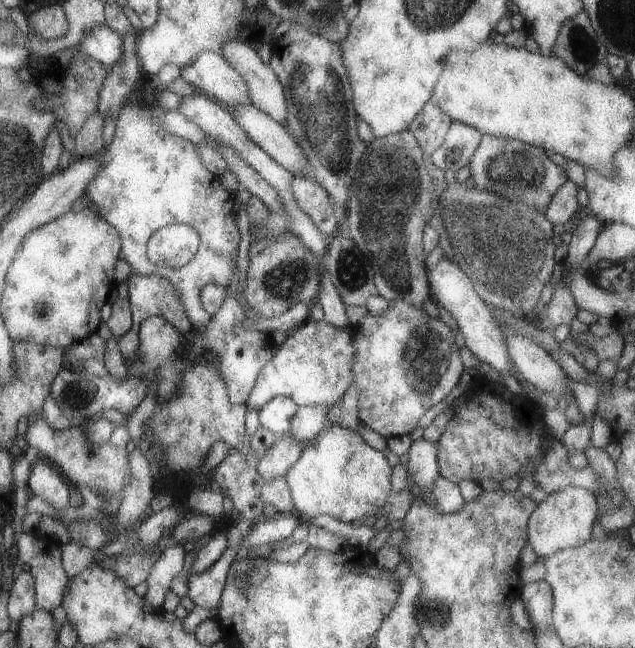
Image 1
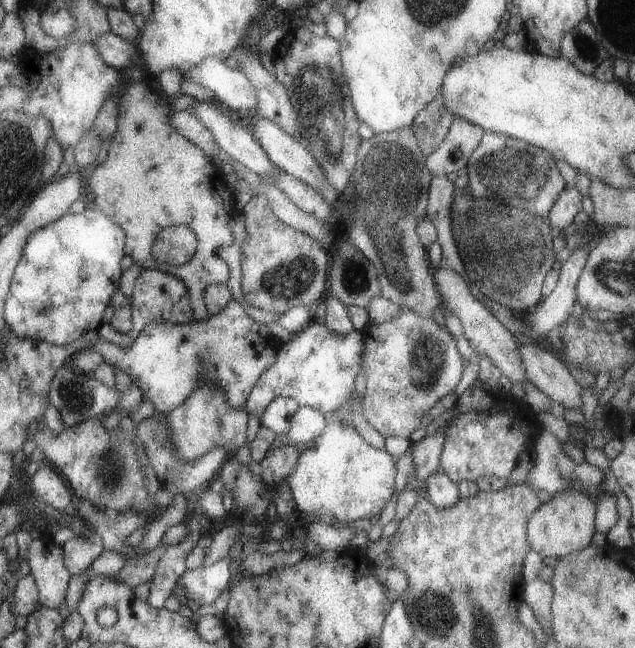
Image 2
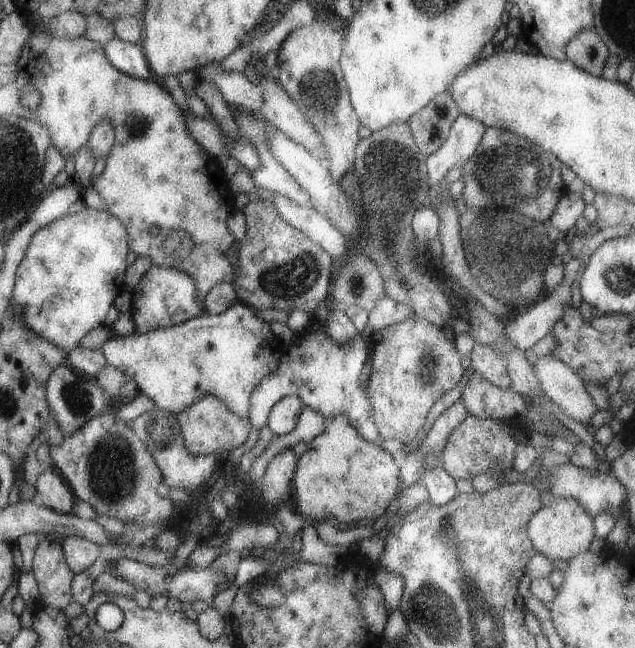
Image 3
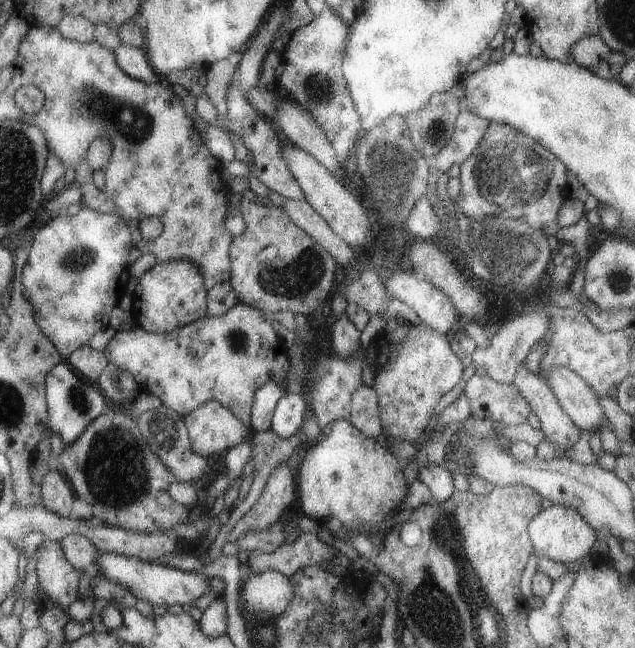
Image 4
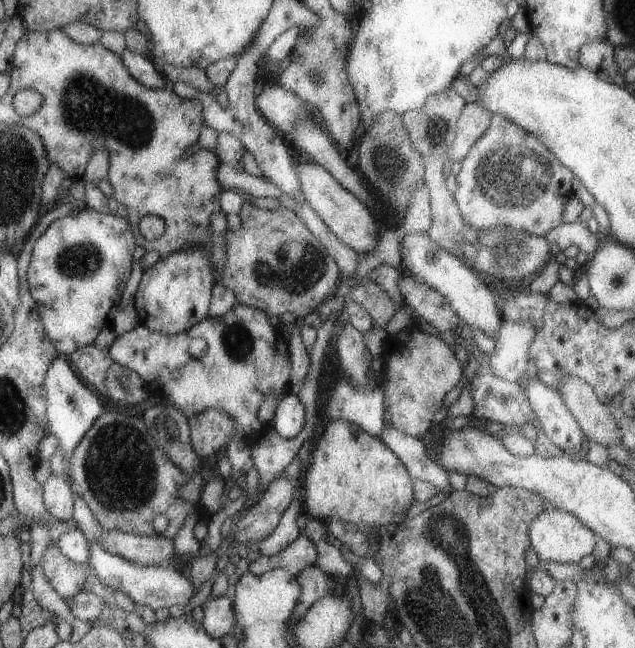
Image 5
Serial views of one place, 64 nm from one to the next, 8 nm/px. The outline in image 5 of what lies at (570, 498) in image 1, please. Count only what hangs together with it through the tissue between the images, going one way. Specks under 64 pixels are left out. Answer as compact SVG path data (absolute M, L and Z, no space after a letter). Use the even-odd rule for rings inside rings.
M555 507L542 510L527 527L529 546L535 552L539 561L556 563L577 563L578 560L591 553L597 536L581 522L564 510Z

